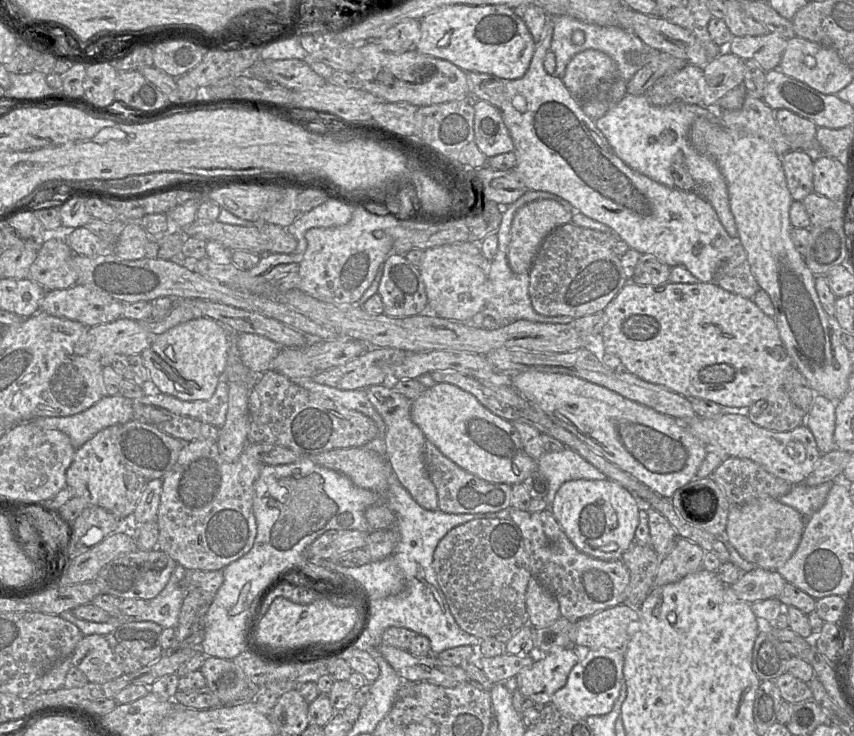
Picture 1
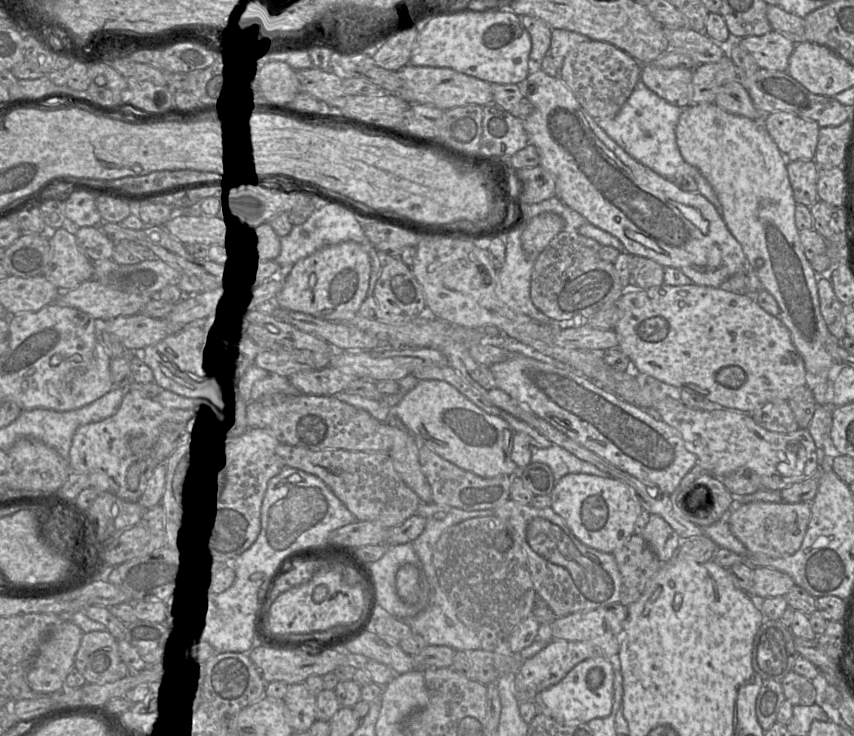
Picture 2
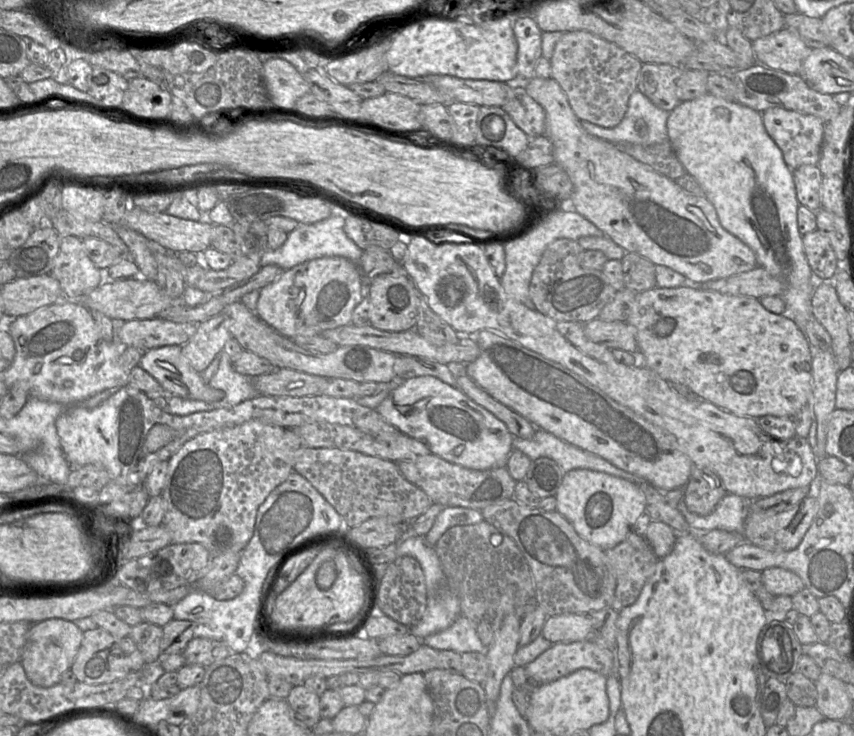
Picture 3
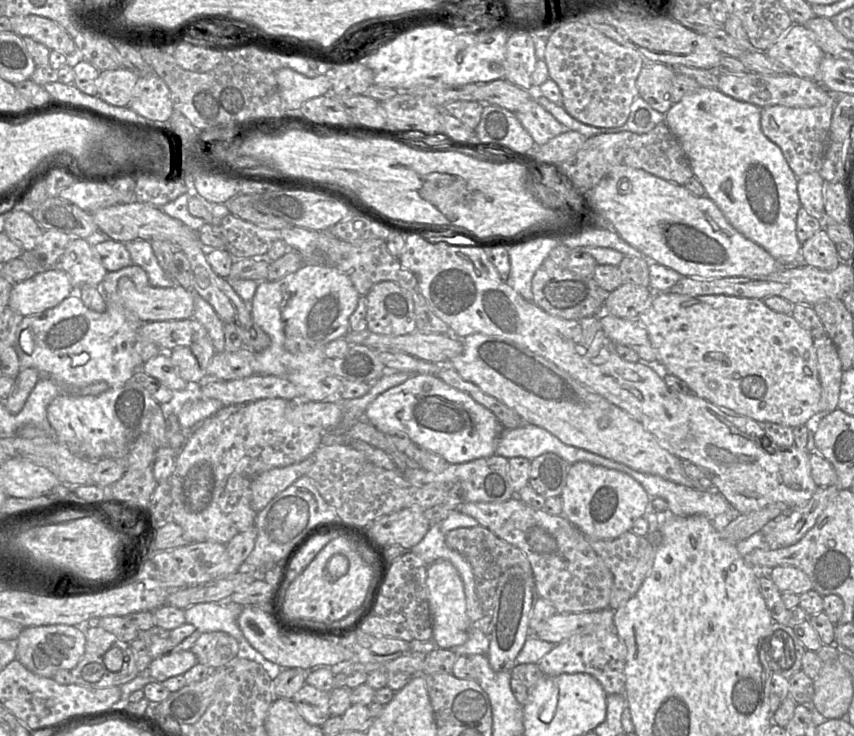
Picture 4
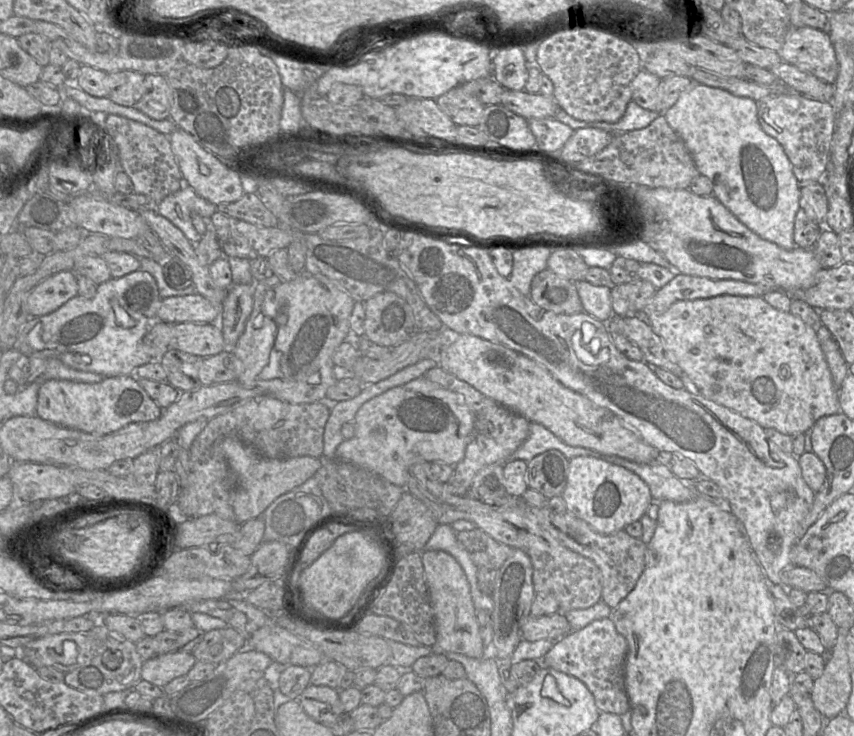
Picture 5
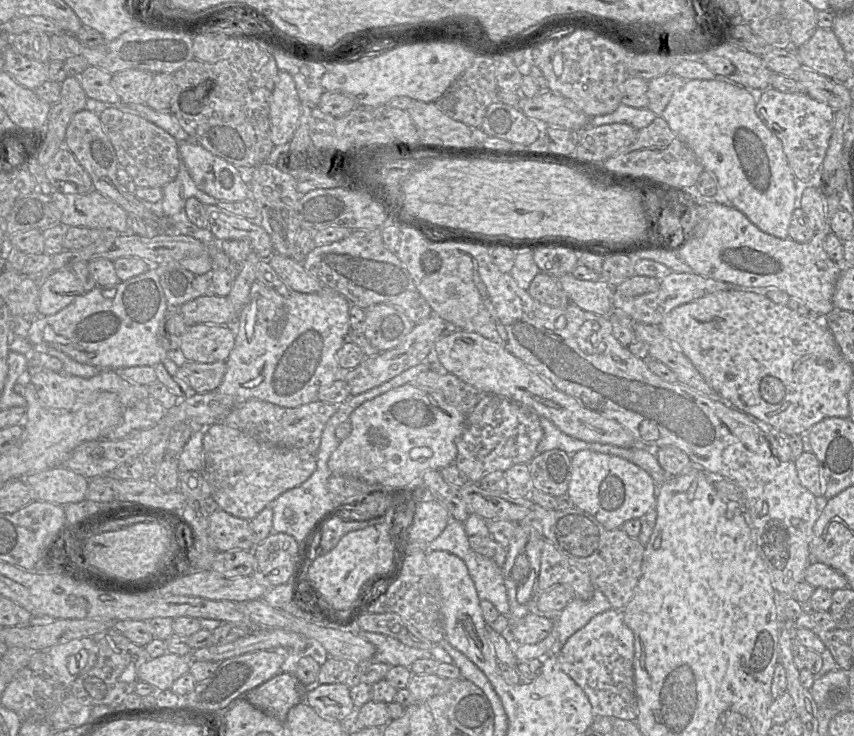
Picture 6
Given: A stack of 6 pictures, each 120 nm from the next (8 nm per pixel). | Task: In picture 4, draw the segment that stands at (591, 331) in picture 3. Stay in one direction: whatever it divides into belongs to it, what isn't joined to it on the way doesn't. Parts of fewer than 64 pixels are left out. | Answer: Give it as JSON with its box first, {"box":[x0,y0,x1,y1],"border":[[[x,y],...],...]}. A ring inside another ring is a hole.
{"box":[597,312,656,361],"border":[[[606,312],[597,316],[604,332],[615,344],[633,349],[639,355],[639,361],[656,360],[648,332],[637,319],[619,318]]]}

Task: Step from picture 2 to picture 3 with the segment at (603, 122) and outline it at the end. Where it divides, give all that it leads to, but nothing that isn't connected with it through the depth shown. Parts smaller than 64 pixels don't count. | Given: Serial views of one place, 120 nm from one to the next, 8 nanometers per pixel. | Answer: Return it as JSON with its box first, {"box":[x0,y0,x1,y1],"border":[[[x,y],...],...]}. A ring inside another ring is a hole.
{"box":[581,89,669,145],"border":[[[636,89],[629,98],[623,120],[616,127],[604,128],[588,121],[581,121],[581,124],[590,135],[613,144],[652,145],[668,142],[669,114]]]}

